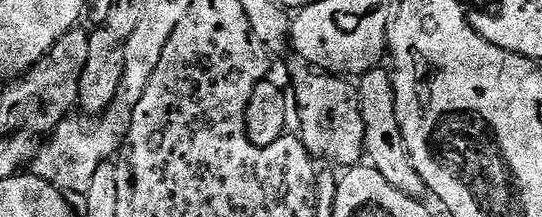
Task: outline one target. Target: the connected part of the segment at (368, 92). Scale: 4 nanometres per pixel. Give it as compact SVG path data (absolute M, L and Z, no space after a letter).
M382 66L375 67L369 72L363 72L356 84L358 101L362 106L362 117L366 127L366 155L365 159L400 194L408 194L414 200L422 200L428 189L424 178L412 166L412 158L408 154L408 146L404 142L404 134L400 130L400 122L396 118L396 94L394 93L394 77Z

